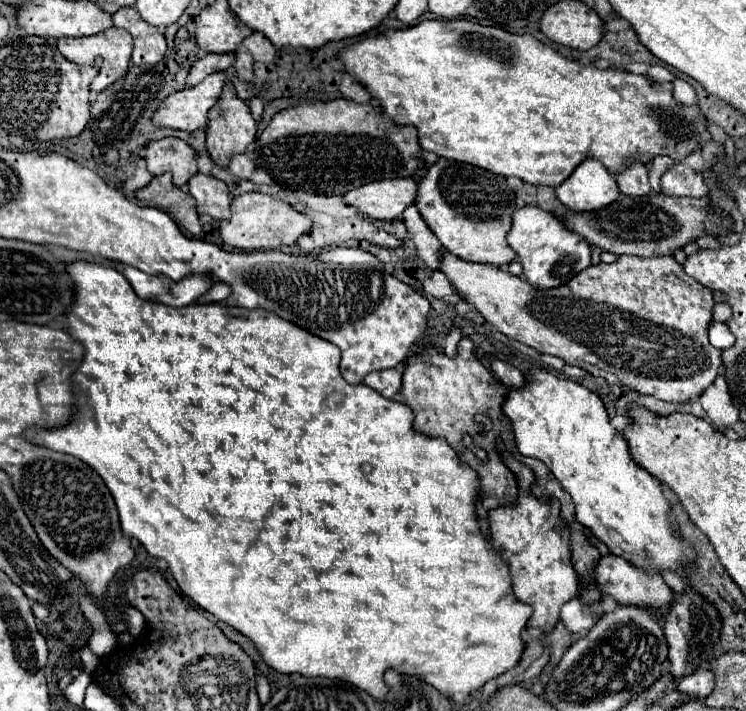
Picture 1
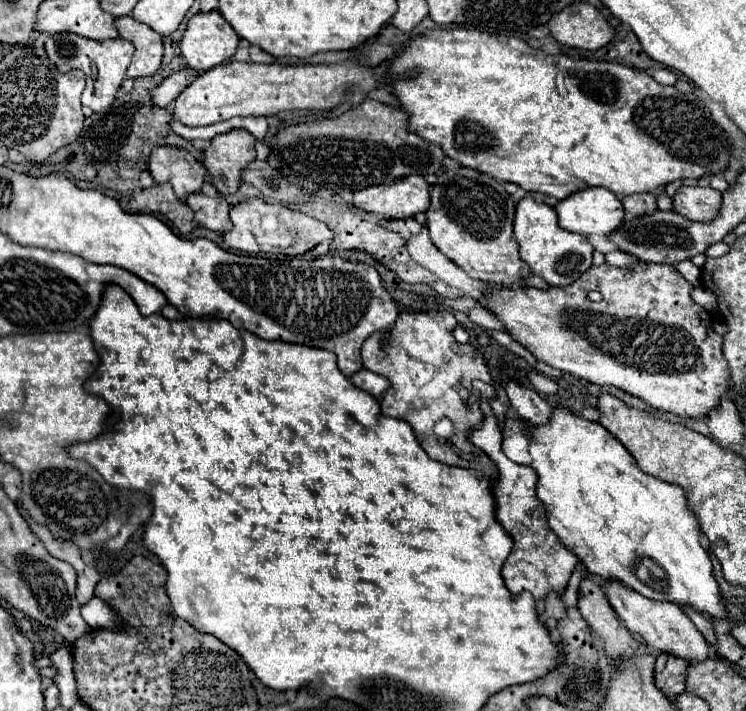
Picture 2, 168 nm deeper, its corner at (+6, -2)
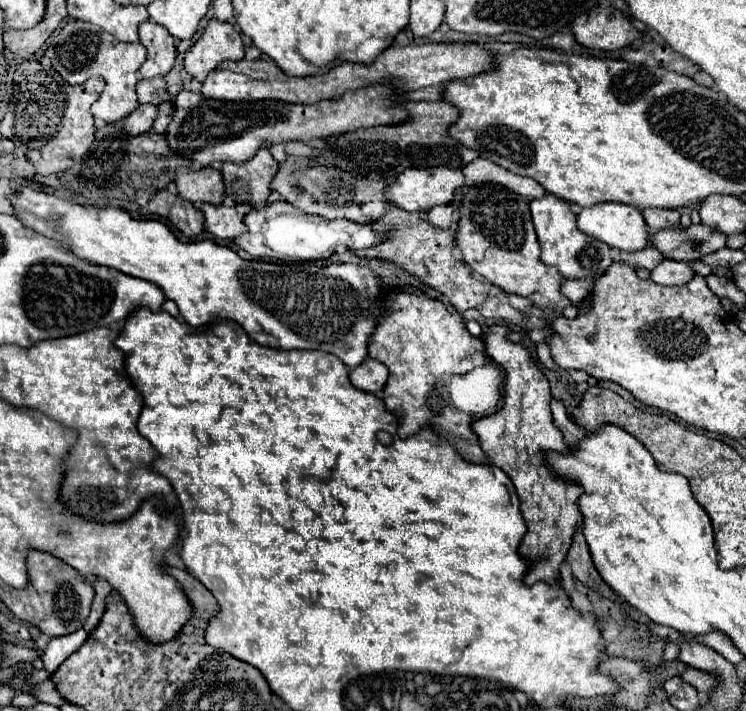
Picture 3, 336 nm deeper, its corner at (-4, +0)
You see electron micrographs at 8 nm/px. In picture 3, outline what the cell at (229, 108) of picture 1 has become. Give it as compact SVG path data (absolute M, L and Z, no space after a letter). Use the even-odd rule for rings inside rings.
M265 145L259 147L253 159L243 163L223 163L223 181L225 193L235 203L251 203L263 205L271 193L269 183L277 171L277 161L269 153Z

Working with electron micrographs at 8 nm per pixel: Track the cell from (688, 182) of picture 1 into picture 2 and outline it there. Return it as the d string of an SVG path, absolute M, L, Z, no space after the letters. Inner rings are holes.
M681 187L673 199L675 211L691 221L711 221L721 209L723 195L713 187Z

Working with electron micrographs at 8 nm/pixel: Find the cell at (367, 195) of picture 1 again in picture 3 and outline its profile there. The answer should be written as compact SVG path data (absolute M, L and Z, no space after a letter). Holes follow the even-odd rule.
M407 169L391 185L385 187L383 195L387 203L413 213L449 203L453 199L453 191L461 185L461 169Z

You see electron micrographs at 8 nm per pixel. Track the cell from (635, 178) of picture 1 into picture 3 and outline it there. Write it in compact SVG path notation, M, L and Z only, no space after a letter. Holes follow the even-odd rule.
M647 207L643 209L643 217L649 229L657 231L657 229L669 229L679 225L679 211L677 209L653 209Z

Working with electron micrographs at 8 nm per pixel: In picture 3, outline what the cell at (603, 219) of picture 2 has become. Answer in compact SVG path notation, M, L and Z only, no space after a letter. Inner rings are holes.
M595 203L577 213L577 227L609 247L639 251L647 247L647 227L643 215L625 203Z

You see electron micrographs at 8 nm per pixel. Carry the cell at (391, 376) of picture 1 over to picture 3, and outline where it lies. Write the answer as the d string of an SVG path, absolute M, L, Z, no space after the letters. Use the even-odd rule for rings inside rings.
M365 359L365 363L361 363L359 367L355 367L351 373L351 383L367 393L375 393L381 395L387 379L389 379L389 371L383 363L375 361L375 359Z

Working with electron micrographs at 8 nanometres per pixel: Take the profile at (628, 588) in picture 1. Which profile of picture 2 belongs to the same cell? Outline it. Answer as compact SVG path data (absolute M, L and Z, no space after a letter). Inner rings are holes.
M607 583L603 585L603 591L611 603L611 607L615 609L615 613L623 619L625 627L633 633L639 635L639 639L657 649L659 653L669 653L675 657L681 657L685 661L705 661L709 657L709 645L705 641L705 637L699 633L699 629L693 625L693 621L681 613L681 609L673 603L659 603L659 601L651 601L641 597L637 591L633 589L625 589L623 583Z

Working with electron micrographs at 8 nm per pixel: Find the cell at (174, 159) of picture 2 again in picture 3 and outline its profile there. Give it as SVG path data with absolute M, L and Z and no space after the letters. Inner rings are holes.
M179 167L175 171L175 185L179 195L191 203L221 203L223 201L223 179L213 167L203 167L193 171L189 167Z

